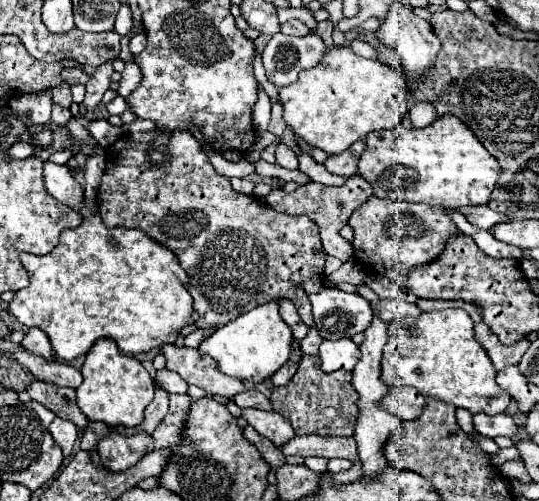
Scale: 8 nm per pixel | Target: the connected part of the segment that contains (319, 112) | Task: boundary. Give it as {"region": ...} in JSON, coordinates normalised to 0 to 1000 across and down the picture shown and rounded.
{"region":[[[618,92],[599,112],[592,132],[577,140],[562,140],[562,148],[555,148],[555,160],[547,168],[521,176],[521,208],[525,208],[525,236],[532,251],[540,251],[544,263],[555,275],[562,275],[570,287],[596,295],[610,311],[644,299],[655,283],[677,275],[685,263],[711,255],[733,259],[748,244],[759,220],[751,156],[699,120],[677,120],[670,112],[659,112],[644,92],[636,96]]]}

